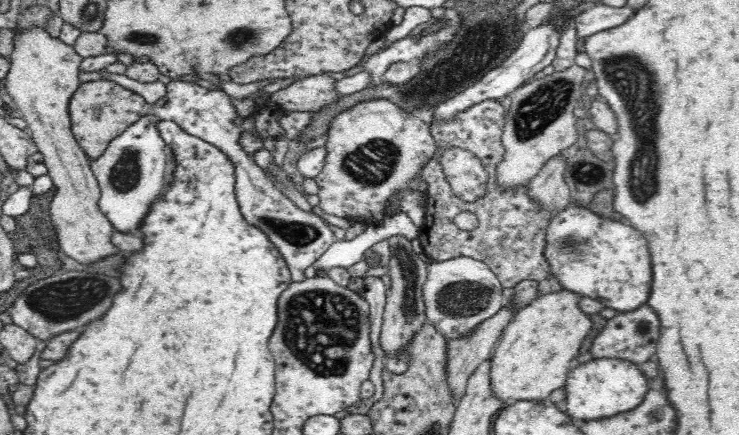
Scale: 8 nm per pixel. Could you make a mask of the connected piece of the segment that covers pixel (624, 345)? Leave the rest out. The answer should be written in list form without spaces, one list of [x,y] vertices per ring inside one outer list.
[[[640,306],[632,311],[620,313],[606,322],[602,332],[594,338],[589,350],[594,359],[620,359],[636,365],[654,359],[660,337],[658,316],[650,306]]]

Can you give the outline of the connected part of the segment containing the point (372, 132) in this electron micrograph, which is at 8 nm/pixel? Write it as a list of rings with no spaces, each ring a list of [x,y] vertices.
[[[386,99],[360,102],[337,114],[326,132],[328,140],[324,145],[326,158],[322,172],[315,176],[319,187],[319,206],[323,212],[348,220],[360,218],[368,225],[379,224],[387,214],[394,215],[389,210],[392,196],[402,188],[407,188],[410,180],[425,167],[424,164],[428,165],[436,155],[436,141],[429,129],[429,124]]]

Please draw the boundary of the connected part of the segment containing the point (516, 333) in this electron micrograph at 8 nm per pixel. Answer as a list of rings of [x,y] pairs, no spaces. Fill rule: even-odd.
[[[566,289],[539,295],[530,304],[514,312],[511,322],[490,358],[492,392],[501,400],[542,401],[552,392],[566,387],[568,371],[579,356],[582,342],[592,330],[590,314],[580,309],[580,294]]]

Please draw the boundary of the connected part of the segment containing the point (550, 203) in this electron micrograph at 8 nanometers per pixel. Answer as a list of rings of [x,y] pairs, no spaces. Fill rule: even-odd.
[[[560,154],[553,156],[527,184],[530,199],[540,203],[540,207],[546,211],[560,212],[570,203],[571,192],[564,179],[564,168],[566,168],[566,159]]]

